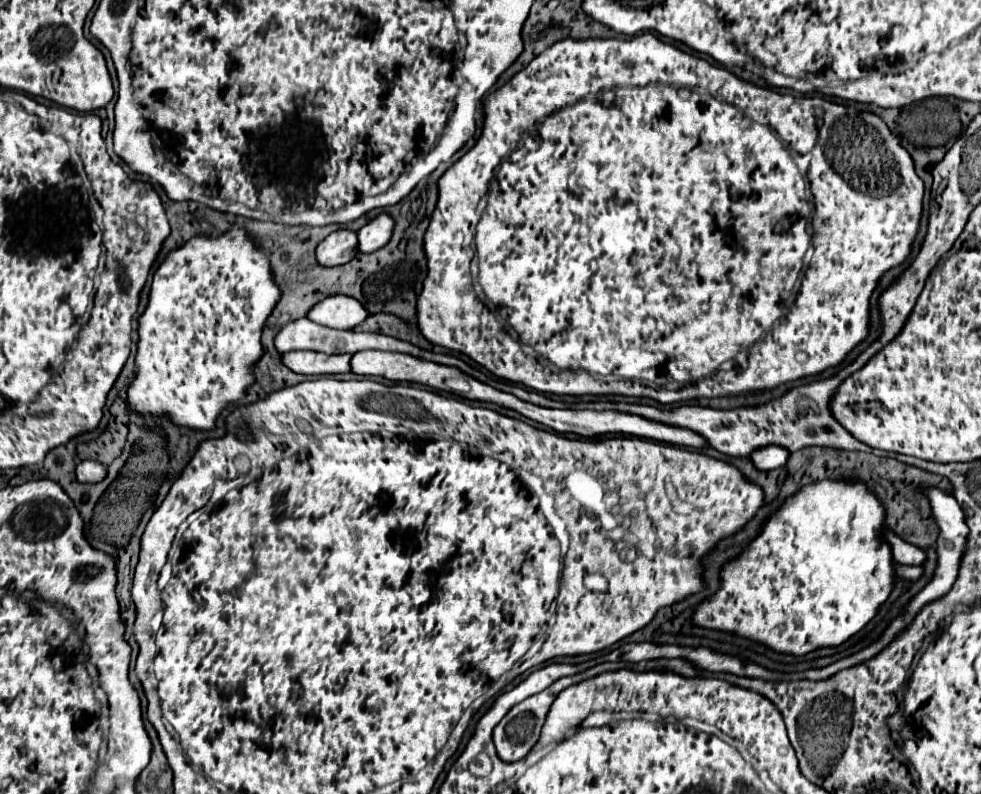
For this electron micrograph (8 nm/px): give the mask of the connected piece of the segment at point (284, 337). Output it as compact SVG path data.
M307 317L303 319L297 319L297 321L291 321L289 325L285 325L277 337L275 337L275 349L279 353L287 353L287 351L299 351L299 349L307 349L307 351L323 351L323 353L329 353L329 355L341 355L341 353L357 353L361 351L361 347L375 347L379 351L397 351L397 353L407 353L407 355L413 355L413 357L419 357L419 359L427 359L427 361L435 361L435 363L441 363L441 365L453 365L453 367L459 367L461 371L467 373L469 365L463 363L461 359L453 357L453 355L443 355L443 353L427 353L425 349L419 349L407 341L401 341L401 339L393 339L393 337L387 337L387 335L381 335L381 333L357 333L357 331L337 331L337 329L329 329L329 327L323 327L323 325L313 325L313 321L309 321Z

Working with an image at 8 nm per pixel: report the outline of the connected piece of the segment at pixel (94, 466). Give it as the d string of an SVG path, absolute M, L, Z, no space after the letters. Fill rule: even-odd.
M81 461L77 465L77 481L79 483L99 483L105 479L107 469L99 461Z

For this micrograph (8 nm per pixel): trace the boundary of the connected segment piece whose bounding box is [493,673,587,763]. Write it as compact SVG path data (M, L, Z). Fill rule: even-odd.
M579 673L579 675L573 675L573 677L563 677L559 681L555 681L549 689L521 701L519 705L515 705L501 721L499 725L495 727L493 731L493 741L495 741L495 747L497 747L497 755L505 761L505 763L515 763L515 761L521 761L527 757L527 753L535 747L535 743L539 741L539 735L541 735L541 727L545 723L545 717L555 701L555 697L569 685L573 683L579 683L581 679L587 679L587 673Z

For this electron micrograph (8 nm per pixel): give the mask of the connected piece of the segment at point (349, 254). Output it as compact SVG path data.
M337 229L317 245L315 257L323 267L335 267L351 261L357 255L357 233L349 229Z

